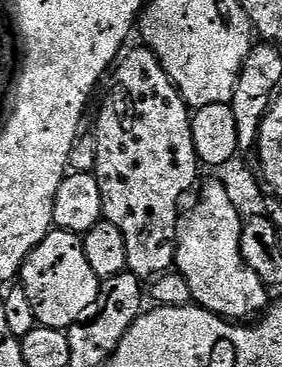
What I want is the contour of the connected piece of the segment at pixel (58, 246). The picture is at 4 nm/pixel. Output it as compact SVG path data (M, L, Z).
M52 229L33 248L21 271L21 288L29 296L29 304L33 304L36 323L65 331L91 311L99 295L100 281L93 268L89 268L89 260L85 260L80 235L57 229Z

